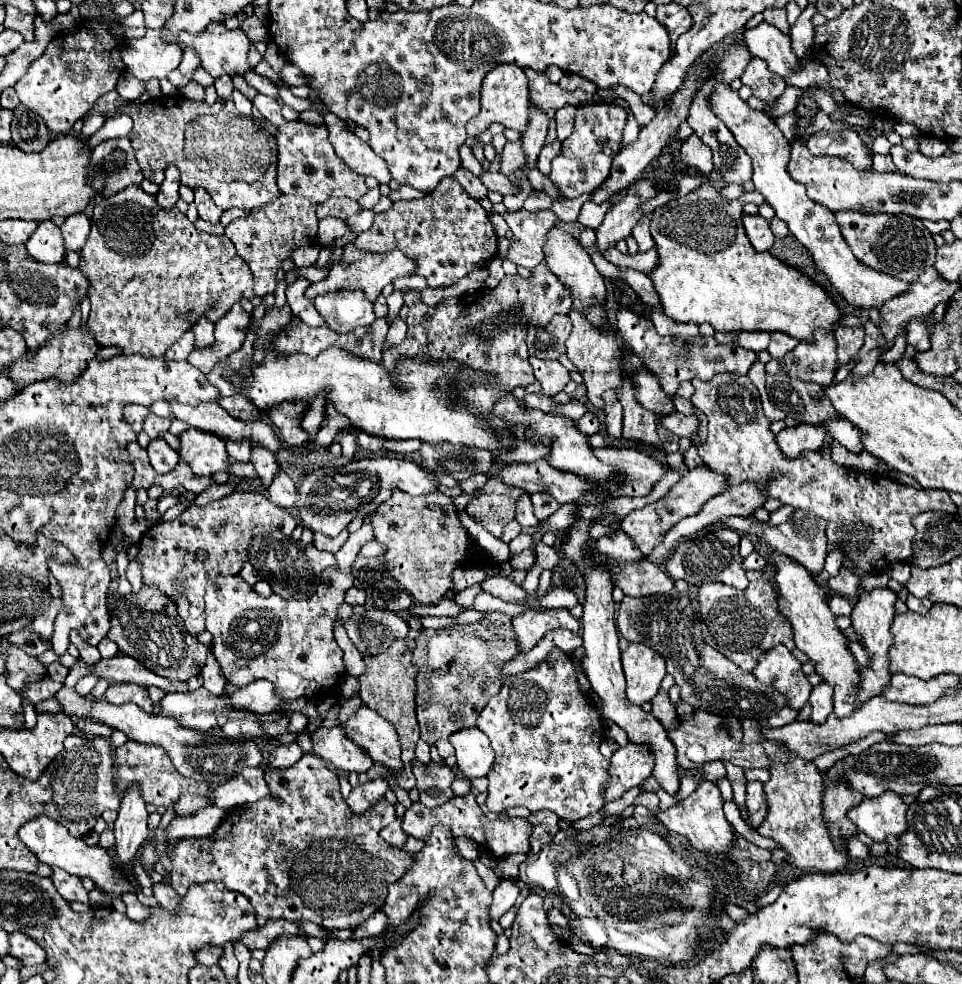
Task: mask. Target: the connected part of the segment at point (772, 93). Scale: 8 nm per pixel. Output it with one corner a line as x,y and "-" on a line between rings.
753,57
747,67
743,69
743,75
739,77
743,85
753,89
753,95
765,103
773,103
783,91
785,91
785,79
779,79
779,75
773,75
767,69
767,63
759,57

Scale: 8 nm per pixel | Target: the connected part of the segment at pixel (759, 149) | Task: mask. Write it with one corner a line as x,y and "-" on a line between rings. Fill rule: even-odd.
719,85
719,89
713,91
711,105
715,107
715,113
723,123
731,129
737,143
747,151
747,155
753,159
753,185
765,201
775,209
777,217
787,223
789,231
811,251
815,265
823,269
823,273
829,277
829,283
833,289
849,303
861,309
881,309
885,301
909,291
909,283
903,283
901,279
895,279
891,275
883,275
881,271
875,271
855,259
849,245
845,243
837,223
833,221
833,213
827,211
827,207
819,207
815,201
807,199
805,187
799,185
789,177
787,165
789,165
789,151
787,151
787,139
775,125
771,117
767,117
763,111
749,109
745,101
739,99
737,93
729,89
729,85

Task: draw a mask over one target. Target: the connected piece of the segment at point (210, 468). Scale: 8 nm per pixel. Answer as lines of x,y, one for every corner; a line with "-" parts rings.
187,429
179,435
181,451
179,457
185,459
195,475
213,475
215,471
229,473
231,457
225,449
225,441
207,431

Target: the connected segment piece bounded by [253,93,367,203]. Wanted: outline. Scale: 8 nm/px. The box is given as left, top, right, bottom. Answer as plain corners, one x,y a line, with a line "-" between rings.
257,95
253,105
259,113
277,127
277,185
285,195
307,197
315,203
323,203
327,197
351,197
361,199
367,193
365,177
353,171
343,159
337,157
333,145
329,143
329,131
325,125
307,125
303,121
285,121
281,115
281,107
273,97

